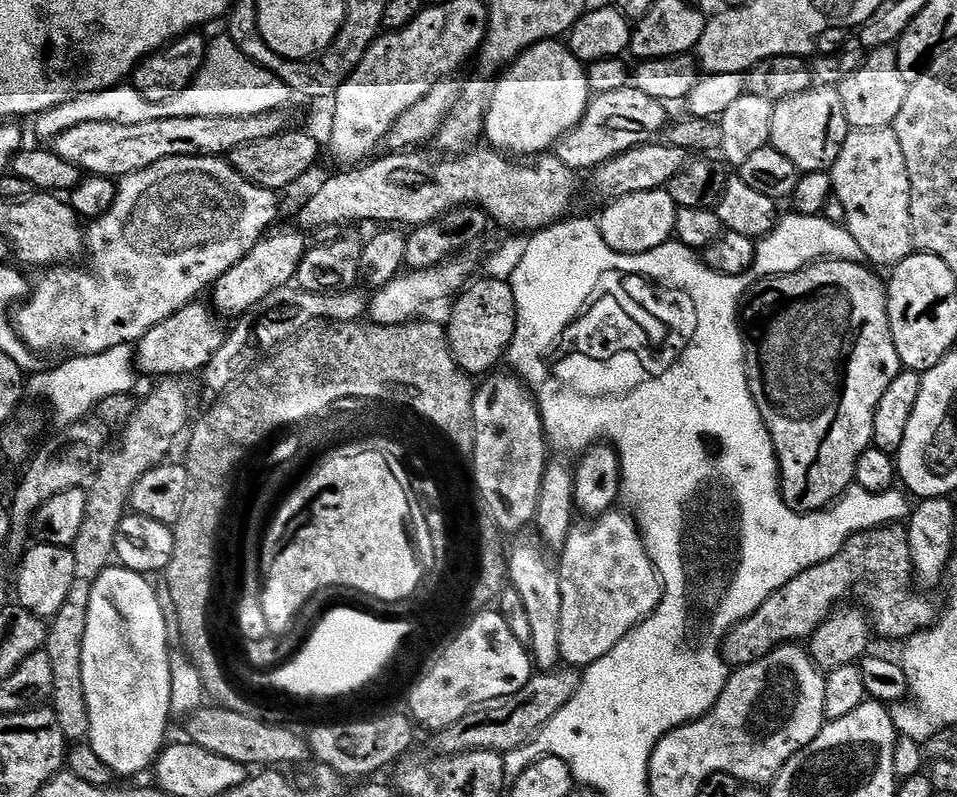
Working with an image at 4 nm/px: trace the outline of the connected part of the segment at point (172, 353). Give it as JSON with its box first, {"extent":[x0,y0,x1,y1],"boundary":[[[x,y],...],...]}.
{"extent":[135,303,222,377],"boundary":[[[198,303],[184,304],[173,316],[158,322],[135,345],[136,364],[144,371],[145,377],[181,377],[182,372],[198,371],[199,373],[211,362],[216,349],[221,345],[222,332],[220,334],[216,329],[217,317],[214,315],[213,309],[207,303],[205,303],[206,305]]]}

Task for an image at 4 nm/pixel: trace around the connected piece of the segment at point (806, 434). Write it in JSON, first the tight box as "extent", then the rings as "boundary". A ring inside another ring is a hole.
{"extent":[738,260,902,500],"boundary":[[[817,260],[797,272],[782,272],[755,281],[738,305],[742,329],[748,393],[752,395],[760,420],[776,454],[776,464],[784,466],[784,487],[796,500],[808,488],[808,476],[816,464],[832,464],[832,436],[840,440],[844,432],[860,432],[864,416],[875,409],[888,382],[902,371],[898,354],[888,334],[886,290],[871,267],[845,260]]]}

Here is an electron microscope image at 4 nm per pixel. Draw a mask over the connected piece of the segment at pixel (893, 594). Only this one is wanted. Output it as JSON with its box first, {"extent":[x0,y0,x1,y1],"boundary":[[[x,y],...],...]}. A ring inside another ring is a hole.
{"extent":[780,526,938,642],"boundary":[[[881,526],[875,530],[857,532],[855,536],[849,536],[844,547],[836,556],[815,564],[813,568],[807,568],[805,572],[798,573],[800,580],[796,578],[796,584],[789,580],[780,586],[780,637],[785,642],[800,642],[811,633],[816,623],[827,616],[833,606],[839,605],[847,596],[857,596],[864,600],[863,607],[870,617],[871,627],[880,636],[900,636],[907,638],[913,632],[927,627],[936,617],[938,612],[932,609],[932,604],[920,592],[915,592],[908,585],[909,554],[905,537],[901,529],[896,526]]]}

